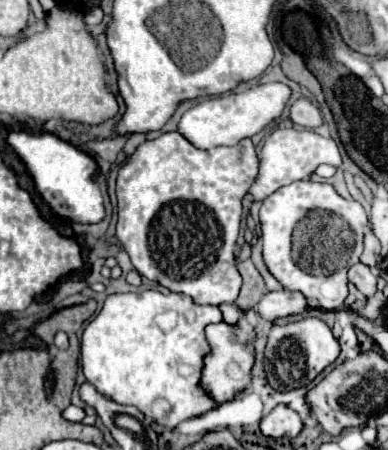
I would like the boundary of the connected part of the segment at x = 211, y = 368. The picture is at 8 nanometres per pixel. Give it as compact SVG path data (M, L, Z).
M242 317L242 321L236 327L230 327L224 321L218 323L218 325L206 327L206 337L208 337L208 343L212 347L212 353L204 359L202 387L210 393L210 397L216 403L230 401L250 381L250 371L252 371L252 363L254 363L254 355L246 347L250 333L252 333L252 325L246 321L246 317Z

